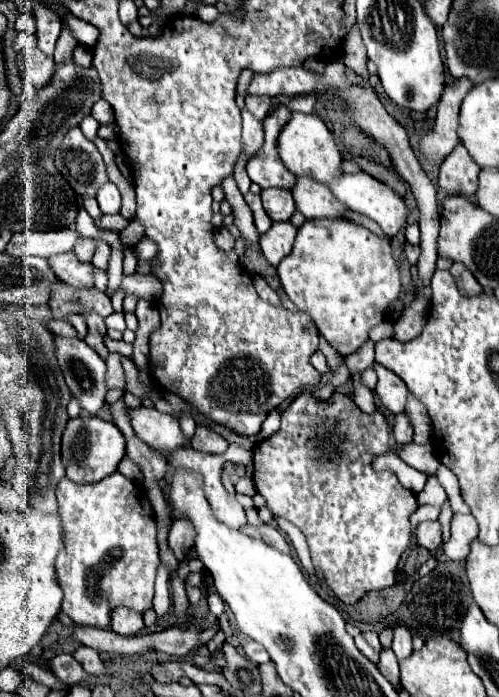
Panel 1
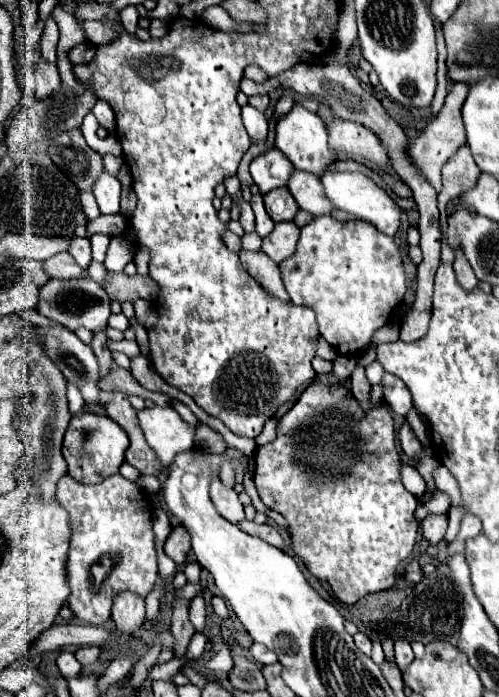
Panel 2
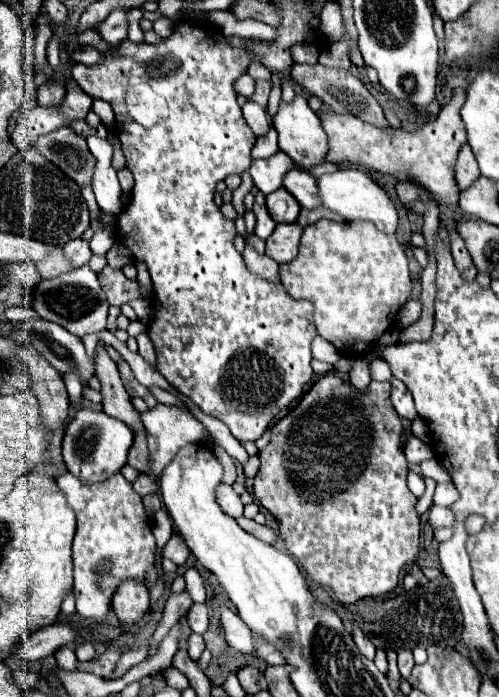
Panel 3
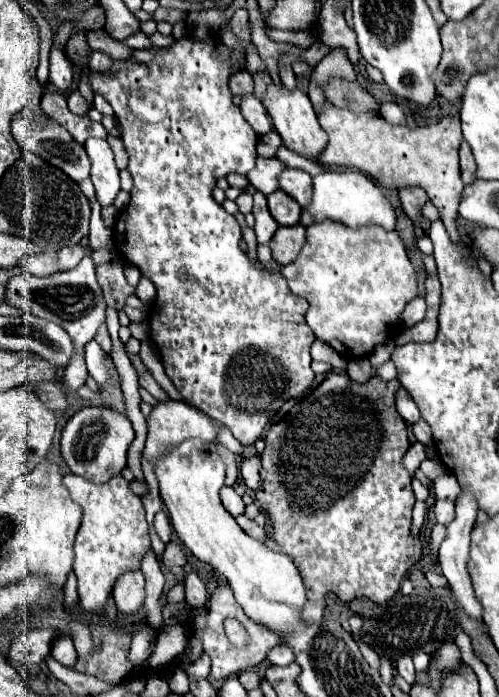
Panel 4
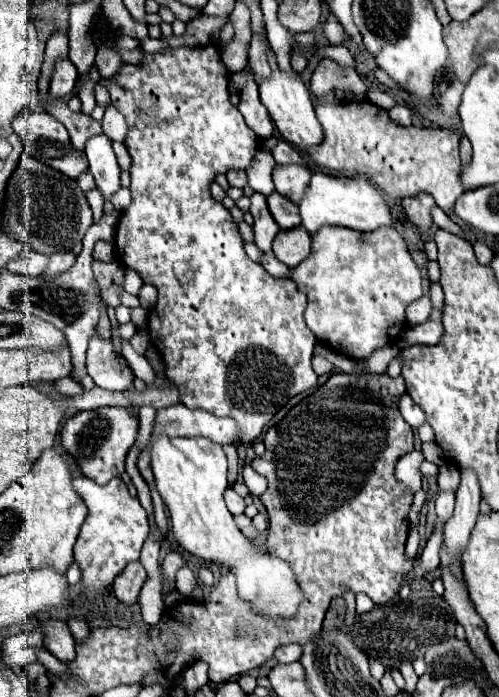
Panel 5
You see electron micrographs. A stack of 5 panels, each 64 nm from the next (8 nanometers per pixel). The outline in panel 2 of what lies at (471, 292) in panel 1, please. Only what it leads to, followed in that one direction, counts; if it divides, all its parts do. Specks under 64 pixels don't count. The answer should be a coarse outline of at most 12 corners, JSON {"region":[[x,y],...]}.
{"region":[[462,248],[454,250],[454,272],[464,288],[478,284]]}

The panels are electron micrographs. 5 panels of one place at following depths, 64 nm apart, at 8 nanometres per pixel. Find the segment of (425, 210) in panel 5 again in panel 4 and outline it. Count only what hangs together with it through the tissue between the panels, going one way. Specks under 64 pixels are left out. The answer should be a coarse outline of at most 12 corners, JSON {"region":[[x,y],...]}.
{"region":[[420,188],[400,190],[400,202],[412,222],[422,222],[422,206],[430,202]]}

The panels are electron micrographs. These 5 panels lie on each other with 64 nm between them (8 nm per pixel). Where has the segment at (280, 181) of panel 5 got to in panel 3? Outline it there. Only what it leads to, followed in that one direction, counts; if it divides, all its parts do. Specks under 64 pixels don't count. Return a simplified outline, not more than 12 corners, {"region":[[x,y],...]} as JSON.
{"region":[[292,168],[282,184],[302,208],[320,206],[316,178]]}

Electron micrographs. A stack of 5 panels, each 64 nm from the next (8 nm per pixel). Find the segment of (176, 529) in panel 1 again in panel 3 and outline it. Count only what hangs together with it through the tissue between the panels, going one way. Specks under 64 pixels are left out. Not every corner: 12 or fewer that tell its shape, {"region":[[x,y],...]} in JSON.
{"region":[[172,536],[162,556],[178,566],[186,562],[188,546],[180,536]]}

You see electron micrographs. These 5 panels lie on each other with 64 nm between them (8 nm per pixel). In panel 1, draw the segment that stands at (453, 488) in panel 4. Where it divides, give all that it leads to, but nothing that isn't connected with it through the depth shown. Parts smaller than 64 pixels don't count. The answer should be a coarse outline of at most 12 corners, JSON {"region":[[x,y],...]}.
{"region":[[418,506],[412,526],[424,520],[436,520],[440,506]]}

